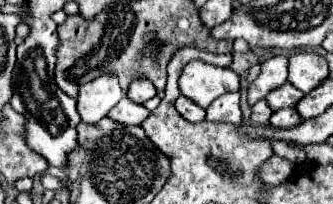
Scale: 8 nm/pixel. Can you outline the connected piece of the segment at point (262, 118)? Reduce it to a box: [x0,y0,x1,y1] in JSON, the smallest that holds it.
[251,99,271,125]

